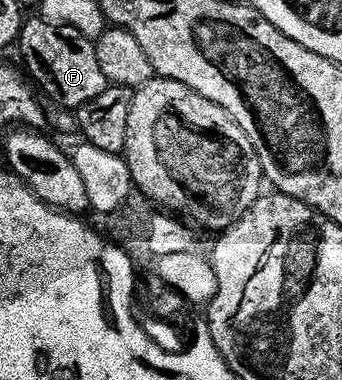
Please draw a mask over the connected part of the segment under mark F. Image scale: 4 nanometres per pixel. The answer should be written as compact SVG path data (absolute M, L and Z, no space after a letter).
M38 16L28 17L19 29L18 46L19 54L23 57L22 69L29 75L30 81L40 91L43 89L59 108L74 108L85 104L93 100L93 96L105 92L109 84L105 72L101 72L97 64L94 41L81 36L77 28L53 24Z

